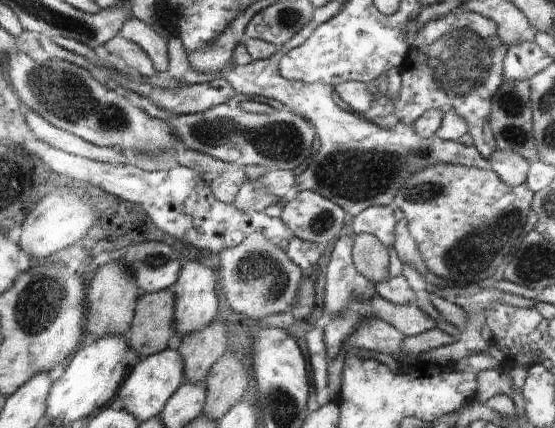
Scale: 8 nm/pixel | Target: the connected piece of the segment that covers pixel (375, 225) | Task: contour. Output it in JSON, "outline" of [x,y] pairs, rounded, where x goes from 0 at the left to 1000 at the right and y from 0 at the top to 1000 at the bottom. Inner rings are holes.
{"outline":[[[672,479],[638,505],[632,542],[638,549],[665,544],[677,551],[699,582],[712,561],[714,500],[701,479]]]}

